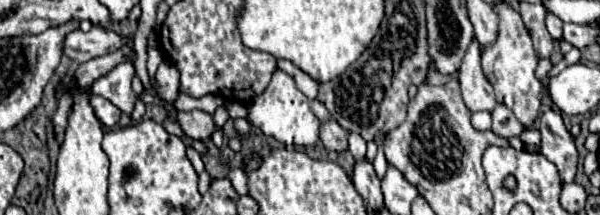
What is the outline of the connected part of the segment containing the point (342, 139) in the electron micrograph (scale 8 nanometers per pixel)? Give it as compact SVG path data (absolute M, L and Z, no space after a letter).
M328 120L322 124L320 140L324 148L332 152L342 152L348 148L348 132L336 120Z

